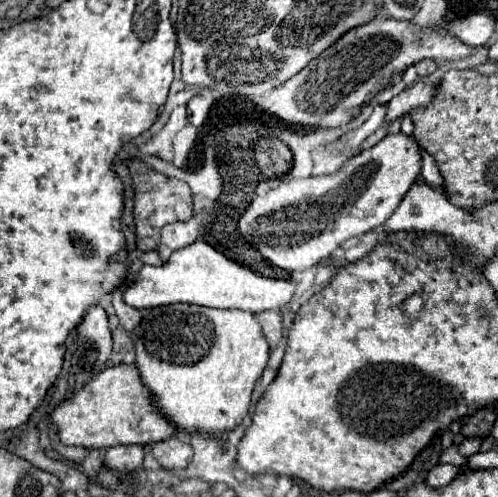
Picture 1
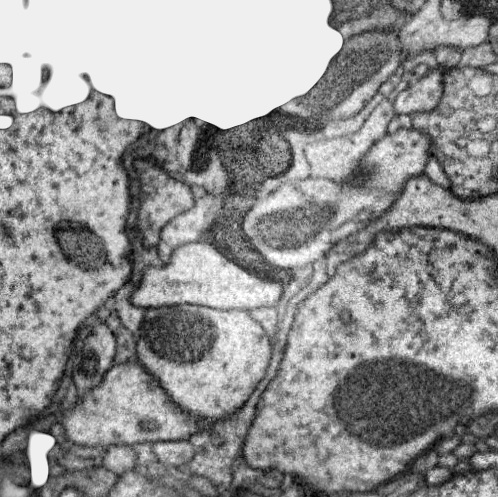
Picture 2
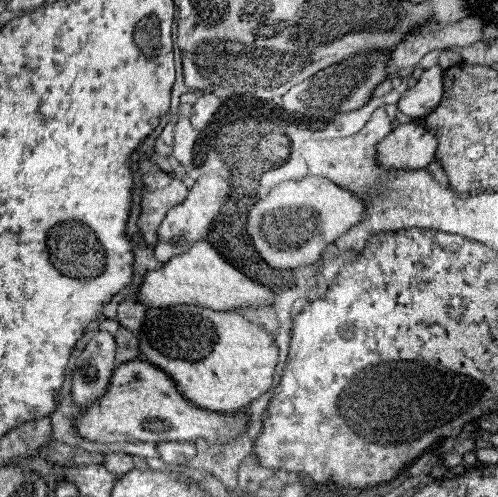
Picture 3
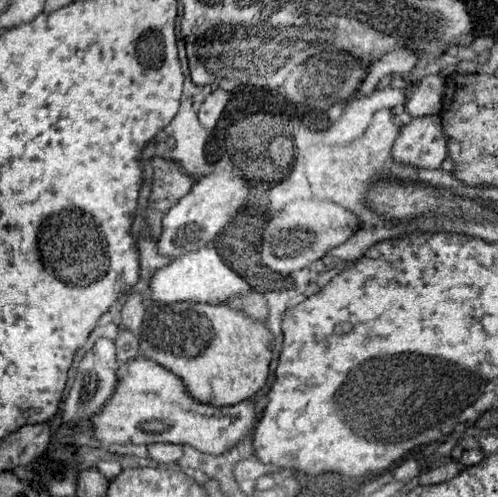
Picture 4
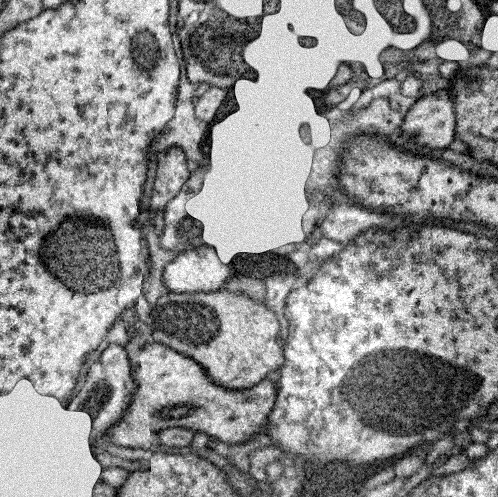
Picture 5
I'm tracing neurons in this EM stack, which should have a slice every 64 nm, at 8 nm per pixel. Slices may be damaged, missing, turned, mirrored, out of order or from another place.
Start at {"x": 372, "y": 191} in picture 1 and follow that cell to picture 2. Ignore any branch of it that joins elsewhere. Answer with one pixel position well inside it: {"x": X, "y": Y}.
{"x": 300, "y": 222}

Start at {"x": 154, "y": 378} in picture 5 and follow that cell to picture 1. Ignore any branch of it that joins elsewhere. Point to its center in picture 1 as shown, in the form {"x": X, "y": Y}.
{"x": 110, "y": 410}

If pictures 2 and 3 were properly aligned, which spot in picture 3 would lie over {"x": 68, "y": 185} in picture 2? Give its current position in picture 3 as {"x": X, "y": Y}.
{"x": 68, "y": 191}

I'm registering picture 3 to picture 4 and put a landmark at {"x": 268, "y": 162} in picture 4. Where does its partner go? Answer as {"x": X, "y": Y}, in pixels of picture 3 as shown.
{"x": 262, "y": 154}

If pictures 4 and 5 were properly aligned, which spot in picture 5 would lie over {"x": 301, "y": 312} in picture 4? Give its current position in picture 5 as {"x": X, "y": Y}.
{"x": 301, "y": 300}

